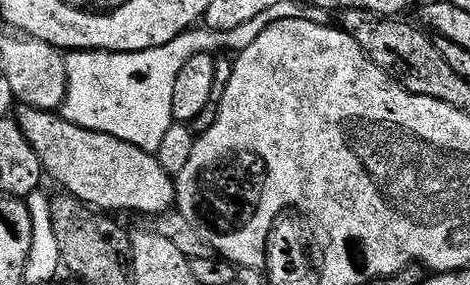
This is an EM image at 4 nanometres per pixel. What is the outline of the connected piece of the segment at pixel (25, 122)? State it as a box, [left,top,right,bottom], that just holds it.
[16,106,179,218]

